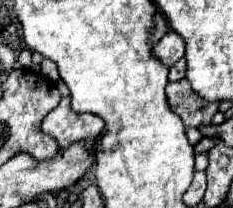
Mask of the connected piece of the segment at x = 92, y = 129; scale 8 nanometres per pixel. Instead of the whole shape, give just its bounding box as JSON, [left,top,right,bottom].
[42,97,104,149]

